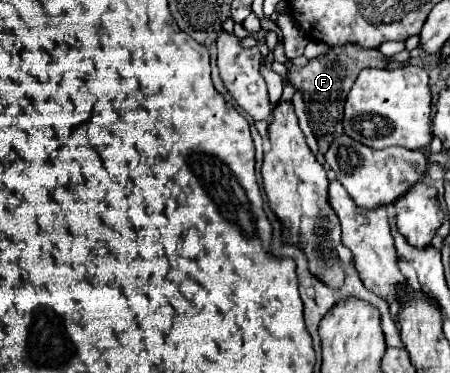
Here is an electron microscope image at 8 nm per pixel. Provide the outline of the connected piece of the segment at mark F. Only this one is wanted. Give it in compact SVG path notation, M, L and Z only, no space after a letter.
M345 44L331 48L331 52L323 58L313 58L309 60L307 66L303 68L289 68L287 76L293 88L297 88L303 94L303 100L307 104L307 116L309 116L309 126L315 134L317 140L325 138L333 140L343 134L343 106L347 100L347 94L357 80L359 72L363 68L385 68L387 60L379 50L367 50L367 48L357 48L355 44Z

